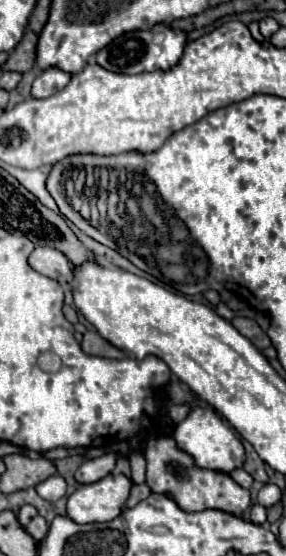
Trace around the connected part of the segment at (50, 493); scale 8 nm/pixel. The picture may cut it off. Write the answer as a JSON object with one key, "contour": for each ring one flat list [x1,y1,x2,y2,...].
{"contour":[[51,475,49,479,45,479,43,483,39,483,37,493,47,499,47,501,57,501,65,495,65,479,61,475]]}

